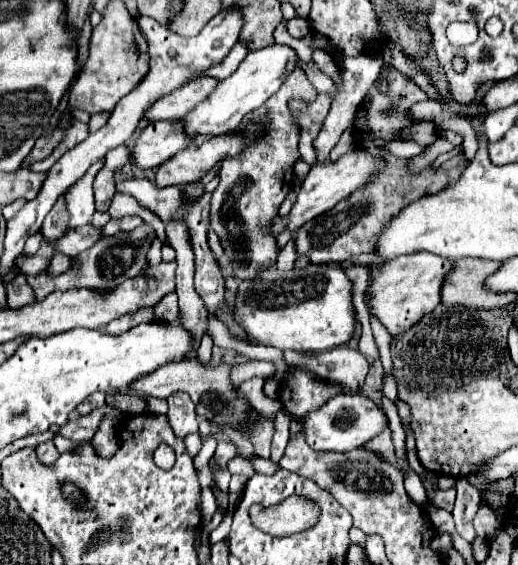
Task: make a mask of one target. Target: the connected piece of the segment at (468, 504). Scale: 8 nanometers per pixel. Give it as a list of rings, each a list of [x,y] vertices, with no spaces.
[[[460,480],[456,482],[456,490],[458,490],[458,496],[456,496],[456,506],[452,510],[452,516],[456,520],[456,530],[460,532],[460,536],[472,544],[472,540],[476,538],[476,532],[474,532],[474,526],[472,526],[472,518],[478,510],[478,502],[480,502],[480,494],[478,490],[474,490],[468,482]]]

